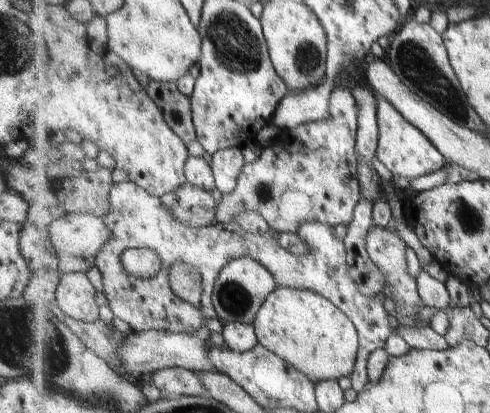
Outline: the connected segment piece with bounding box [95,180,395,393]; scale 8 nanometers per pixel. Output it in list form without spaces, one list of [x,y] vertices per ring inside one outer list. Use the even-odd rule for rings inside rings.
[[[129,180],[113,185],[110,194],[110,210],[103,217],[103,220],[105,220],[105,226],[109,228],[109,232],[111,232],[111,238],[107,240],[106,244],[103,244],[95,265],[102,274],[110,310],[114,316],[127,322],[134,331],[166,329],[175,333],[194,334],[209,318],[218,316],[213,304],[212,294],[221,270],[230,263],[230,260],[249,257],[266,266],[267,270],[273,273],[279,287],[319,293],[321,296],[327,297],[343,312],[346,312],[346,315],[354,321],[360,336],[360,347],[358,362],[350,378],[351,387],[357,393],[363,392],[366,388],[367,366],[371,352],[383,348],[386,340],[393,337],[391,332],[395,328],[395,319],[389,315],[387,308],[375,298],[375,295],[367,296],[357,288],[355,280],[349,276],[345,242],[335,236],[335,232],[329,224],[302,222],[298,233],[309,246],[307,246],[307,252],[294,254],[277,242],[275,232],[267,232],[267,234],[247,232],[235,220],[230,222],[218,220],[215,224],[201,228],[187,226],[187,224],[179,222],[167,210],[167,206],[163,204],[159,197],[153,196],[147,190]],[[131,248],[157,250],[161,260],[163,260],[163,268],[155,278],[155,288],[151,290],[153,296],[151,296],[149,302],[157,302],[157,304],[169,302],[169,304],[163,304],[161,312],[157,310],[157,314],[163,314],[159,318],[165,318],[165,320],[159,320],[155,314],[151,314],[149,310],[143,308],[143,300],[141,300],[141,296],[137,296],[135,288],[143,286],[145,282],[143,282],[143,279],[129,276],[122,265],[122,254],[125,250]],[[175,262],[182,262],[182,264],[175,264]],[[173,266],[189,268],[191,282],[187,286],[191,286],[191,288],[185,288],[185,290],[193,290],[193,292],[199,290],[200,304],[195,300],[195,296],[191,296],[193,302],[189,302],[189,298],[187,300],[181,298],[181,292],[177,292],[177,288],[173,290],[173,282],[171,282],[171,272],[173,272],[171,268]],[[169,310],[175,310],[175,314],[173,314],[175,318],[177,318],[177,310],[179,310],[181,316],[189,316],[191,322],[187,320],[187,324],[180,325],[179,328],[169,324],[169,320],[167,320]]]

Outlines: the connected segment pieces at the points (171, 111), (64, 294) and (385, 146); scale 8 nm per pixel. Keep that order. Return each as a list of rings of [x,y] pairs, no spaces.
[[[150,80],[146,91],[162,109],[163,116],[173,132],[180,136],[185,144],[198,140],[193,120],[190,97],[179,90],[178,82]]]
[[[83,272],[64,273],[58,286],[56,302],[65,314],[82,321],[99,319],[97,290]]]
[[[376,95],[378,102],[379,146],[378,160],[395,176],[415,179],[437,172],[449,161],[417,126],[411,124],[385,96]]]

